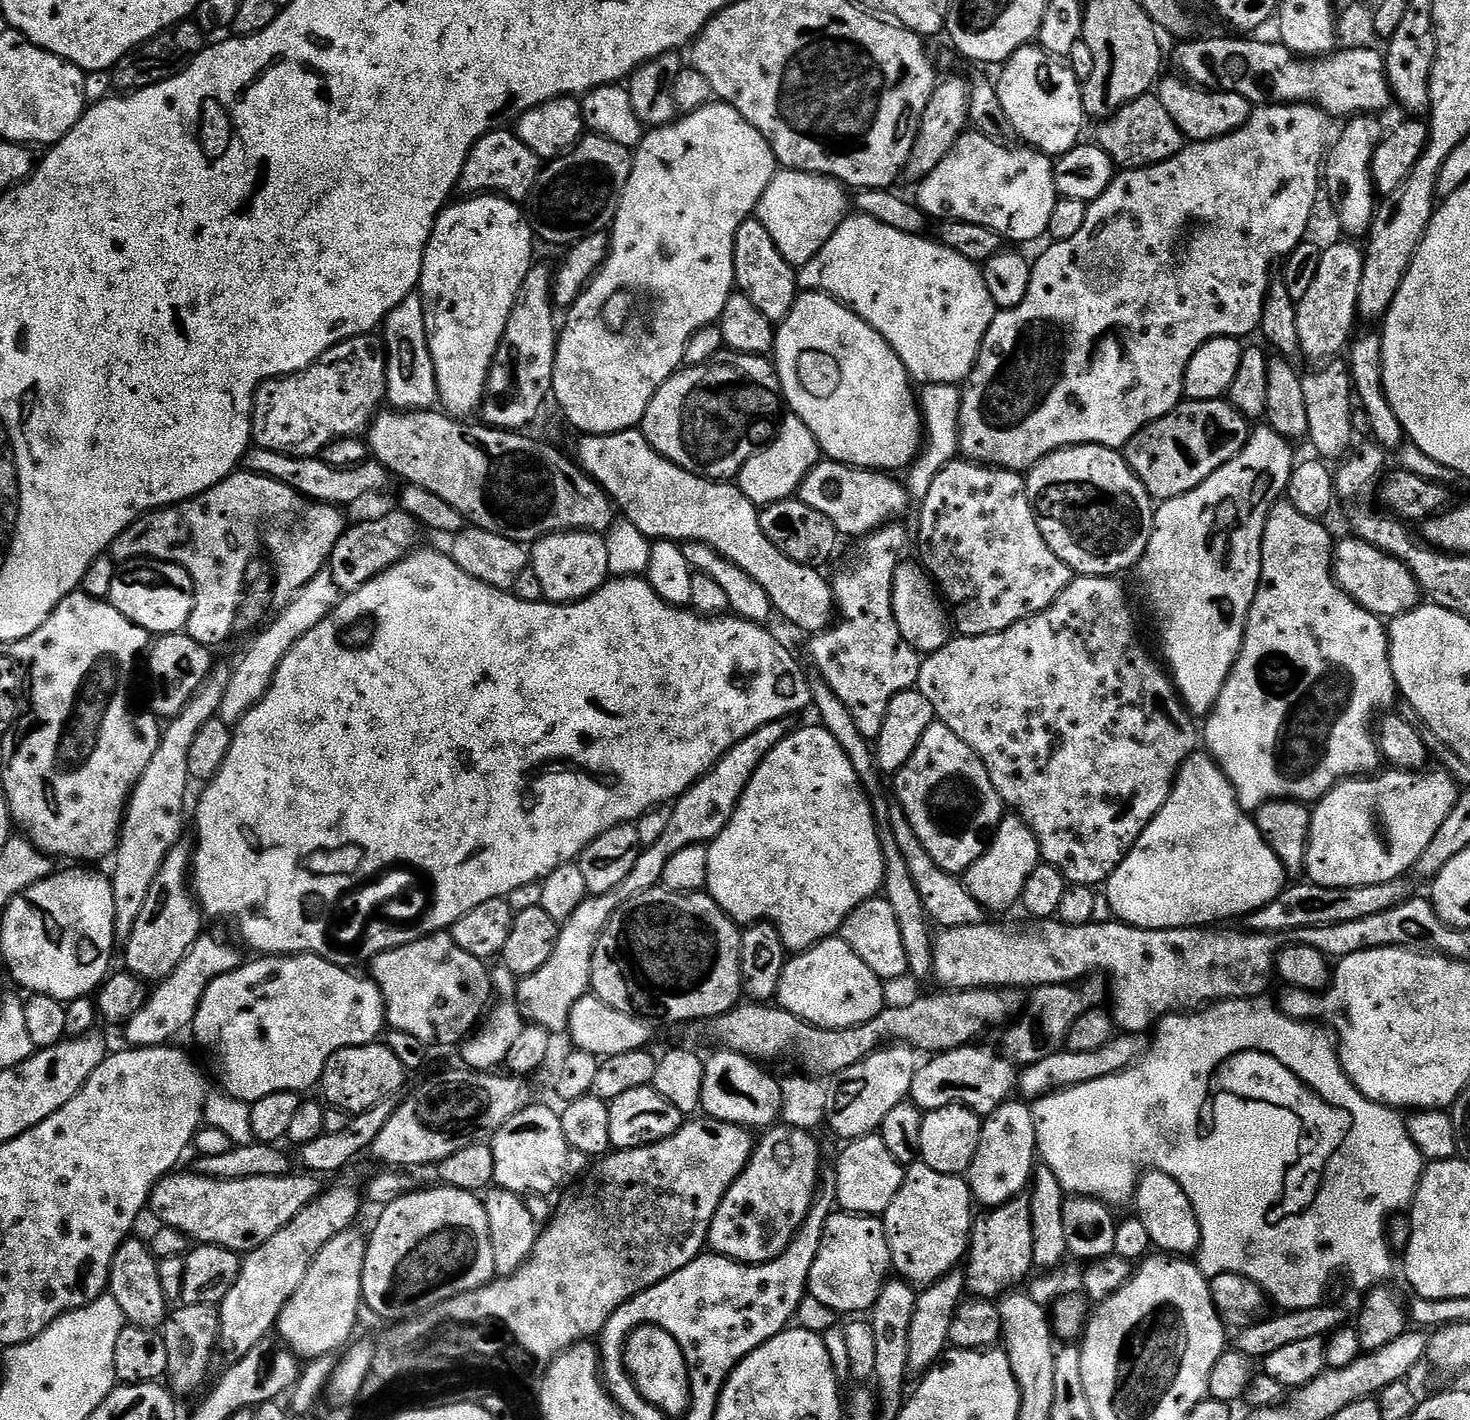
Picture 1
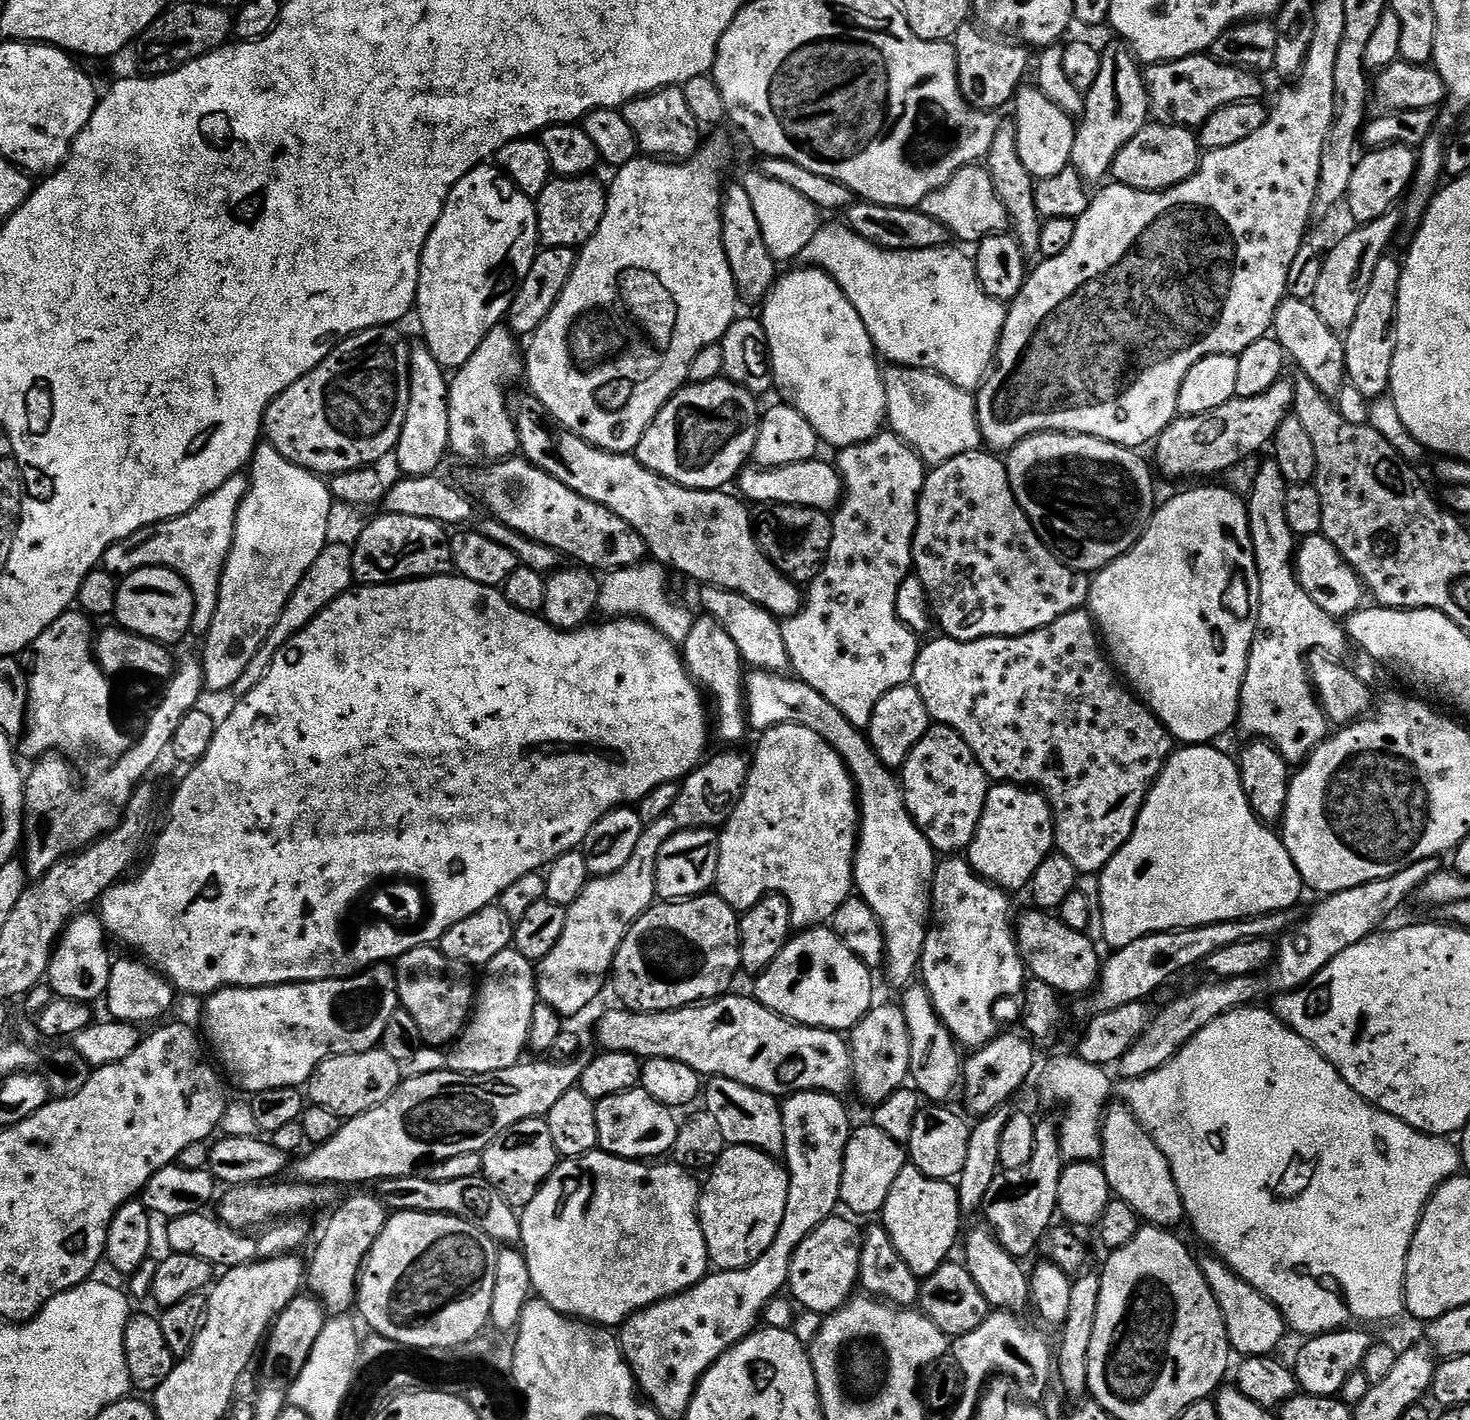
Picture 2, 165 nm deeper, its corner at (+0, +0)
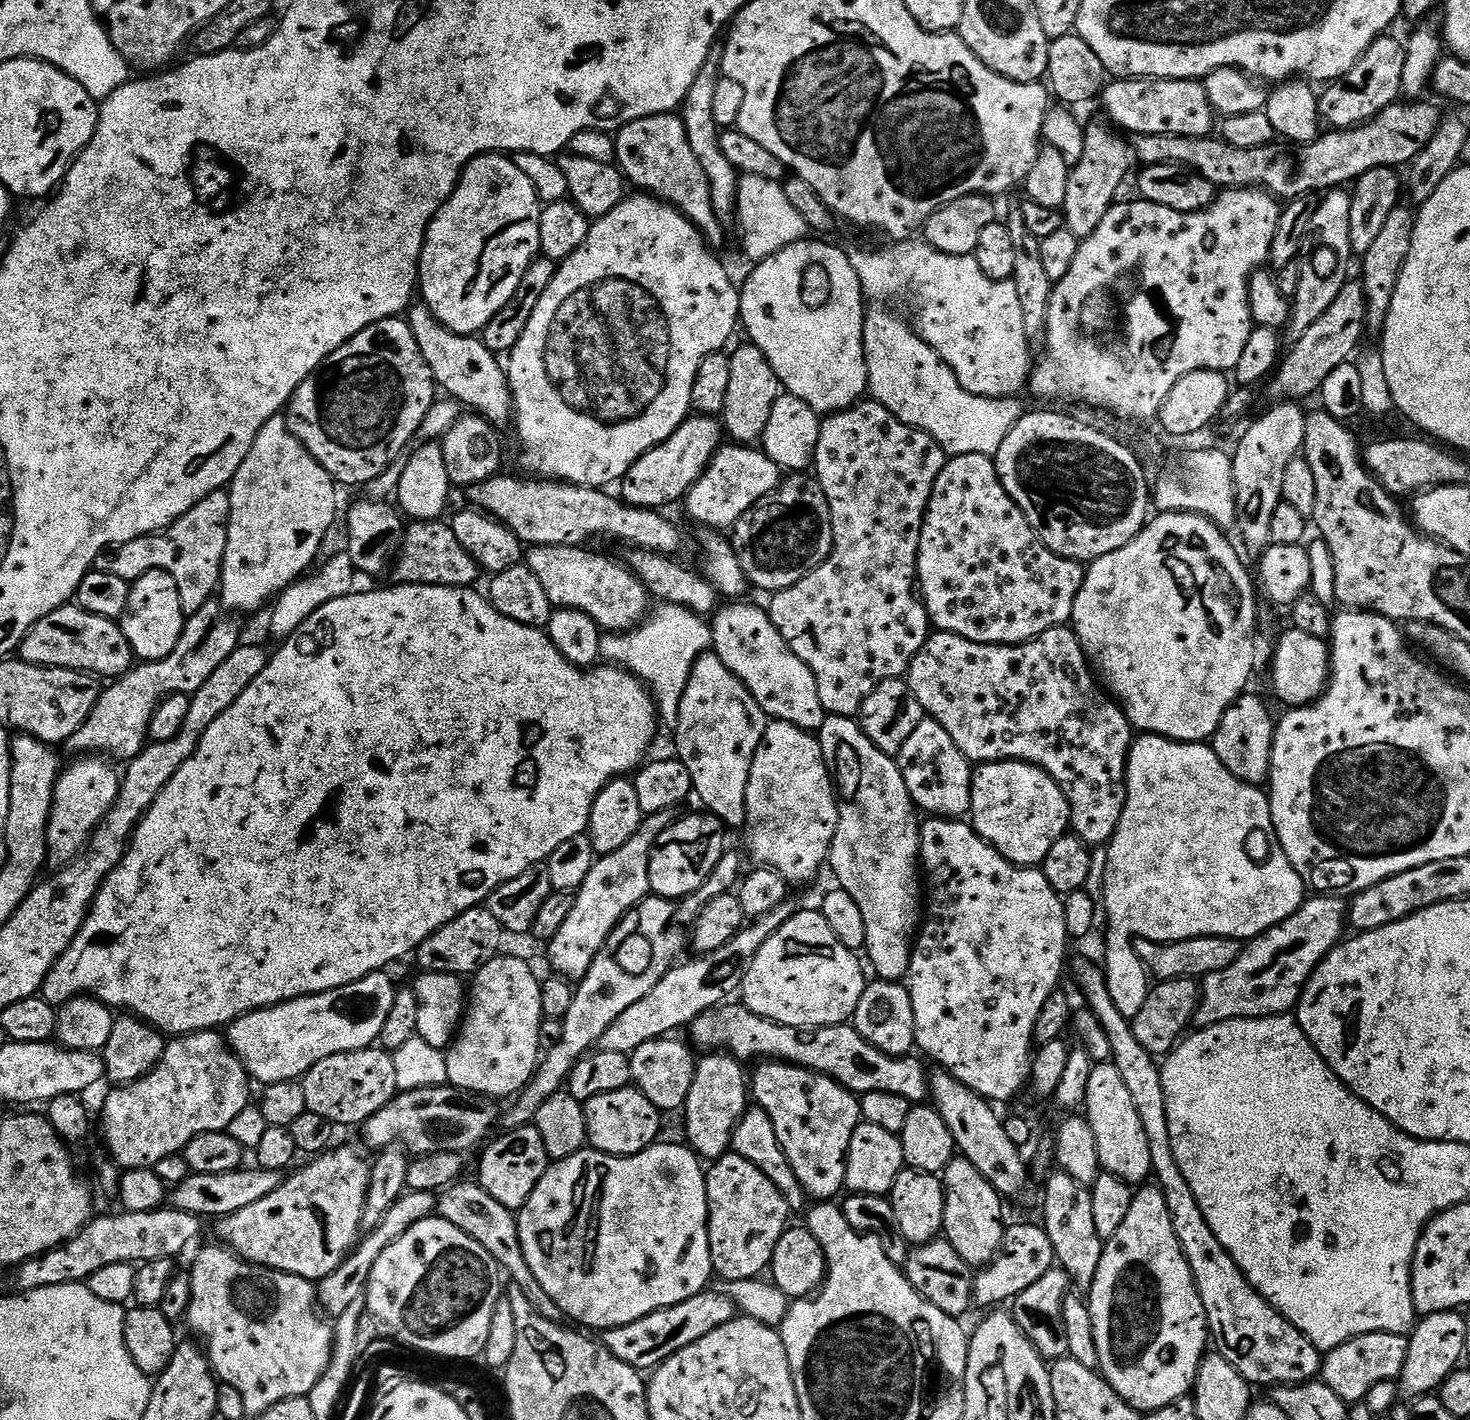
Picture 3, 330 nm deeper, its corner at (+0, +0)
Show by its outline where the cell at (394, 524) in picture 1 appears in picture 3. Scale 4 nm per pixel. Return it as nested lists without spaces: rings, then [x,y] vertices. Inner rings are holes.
[[[417,520],[407,525],[400,551],[394,557],[390,576],[396,584],[425,584],[447,588],[471,588],[482,576],[482,569],[466,554],[462,542],[454,538],[451,523],[440,520]]]

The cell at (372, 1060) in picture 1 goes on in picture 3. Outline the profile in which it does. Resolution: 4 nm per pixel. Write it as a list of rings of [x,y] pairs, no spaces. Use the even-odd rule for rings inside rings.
[[[379,1046],[359,1048],[353,1052],[322,1058],[322,1062],[318,1062],[303,1076],[302,1083],[306,1090],[308,1110],[314,1114],[322,1114],[322,1118],[330,1118],[330,1122],[337,1126],[364,1125],[398,1094],[392,1053],[385,1052]]]

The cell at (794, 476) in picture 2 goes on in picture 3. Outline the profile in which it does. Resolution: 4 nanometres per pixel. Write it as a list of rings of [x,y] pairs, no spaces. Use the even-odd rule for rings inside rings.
[[[735,442],[721,446],[716,452],[716,457],[708,463],[708,469],[688,490],[688,516],[704,524],[700,526],[708,530],[731,529],[742,518],[742,514],[746,514],[746,510],[754,506],[754,502],[773,492],[781,479],[782,469],[759,447]]]

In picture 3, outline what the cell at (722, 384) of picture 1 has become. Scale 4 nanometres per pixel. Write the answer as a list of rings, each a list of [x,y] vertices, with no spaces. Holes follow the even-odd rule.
[[[699,414],[689,415],[687,420],[666,438],[658,446],[654,446],[644,456],[639,456],[630,466],[630,470],[625,474],[622,483],[619,485],[619,495],[624,503],[632,505],[634,508],[654,508],[657,510],[667,509],[667,504],[672,504],[675,500],[683,501],[688,495],[688,490],[694,482],[708,469],[708,463],[716,457],[716,452],[722,446],[722,424],[719,419],[711,416],[701,416]]]

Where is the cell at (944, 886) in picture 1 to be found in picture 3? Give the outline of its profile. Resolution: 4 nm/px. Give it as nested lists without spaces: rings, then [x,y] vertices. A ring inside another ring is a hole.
[[[1073,959],[1070,964],[1070,976],[1076,979],[1080,992],[1084,995],[1083,1003],[1098,1018],[1102,1030],[1106,1030],[1106,1038],[1110,1038],[1112,1058],[1110,1063],[1122,1074],[1126,1086],[1130,1090],[1130,1098],[1138,1109],[1138,1118],[1142,1118],[1142,1130],[1146,1130],[1146,1142],[1150,1145],[1150,1162],[1155,1183],[1166,1198],[1166,1210],[1170,1210],[1170,1226],[1174,1226],[1174,1235],[1178,1238],[1178,1246],[1182,1246],[1182,1254],[1190,1266],[1190,1274],[1194,1274],[1194,1286],[1198,1290],[1198,1298],[1202,1298],[1202,1306],[1208,1319],[1208,1335],[1215,1351],[1220,1353],[1242,1378],[1253,1386],[1268,1384],[1307,1384],[1317,1379],[1320,1374],[1322,1353],[1314,1347],[1310,1338],[1306,1338],[1290,1321],[1282,1318],[1250,1286],[1248,1279],[1238,1270],[1234,1258],[1214,1238],[1214,1230],[1210,1230],[1210,1222],[1206,1222],[1206,1214],[1198,1206],[1194,1192],[1190,1190],[1190,1182],[1182,1175],[1178,1166],[1178,1158],[1174,1158],[1174,1146],[1170,1142],[1170,1122],[1166,1118],[1166,1090],[1162,1086],[1161,1065],[1157,1057],[1147,1052],[1146,1048],[1134,1036],[1131,1023],[1118,1014],[1110,999],[1110,990],[1104,977],[1104,969],[1092,960]]]

